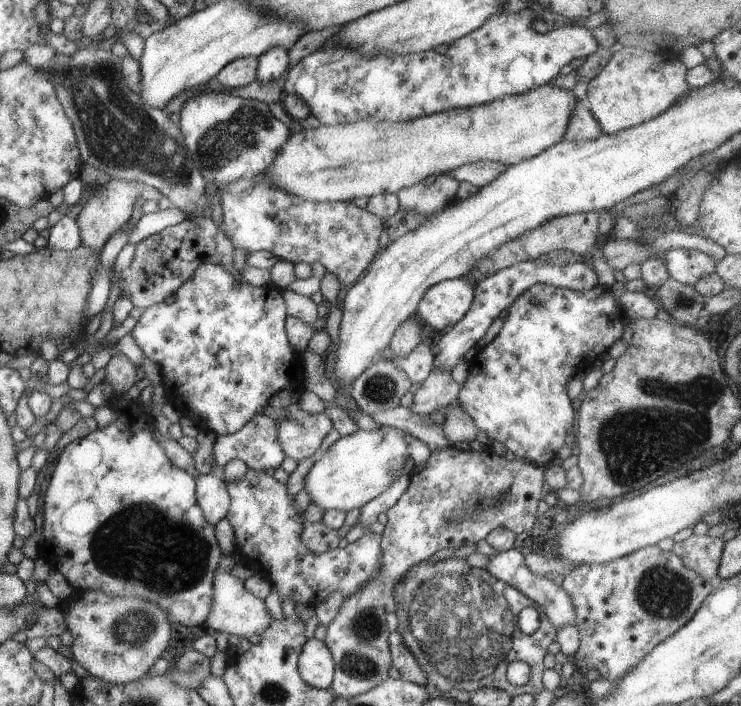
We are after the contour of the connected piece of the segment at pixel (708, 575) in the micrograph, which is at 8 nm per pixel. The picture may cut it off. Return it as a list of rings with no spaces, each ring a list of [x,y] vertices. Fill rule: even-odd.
[[[691,534],[681,542],[673,542],[673,552],[686,568],[697,572],[705,580],[716,580],[717,566],[724,548],[720,537]]]

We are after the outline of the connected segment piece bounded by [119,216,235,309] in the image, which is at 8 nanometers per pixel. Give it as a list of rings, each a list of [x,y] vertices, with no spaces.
[[[209,216],[188,221],[184,219],[136,244],[131,263],[121,280],[119,294],[127,298],[133,307],[147,309],[173,295],[187,278],[193,276],[199,264],[231,268],[234,250],[231,242]]]

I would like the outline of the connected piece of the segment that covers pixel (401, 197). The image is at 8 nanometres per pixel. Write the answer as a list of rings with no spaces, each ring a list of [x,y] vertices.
[[[444,173],[438,175],[433,184],[429,184],[429,186],[419,182],[401,188],[395,194],[399,207],[405,208],[407,212],[428,216],[440,212],[447,205],[452,204],[455,201],[457,188],[457,180],[453,180],[449,174]]]

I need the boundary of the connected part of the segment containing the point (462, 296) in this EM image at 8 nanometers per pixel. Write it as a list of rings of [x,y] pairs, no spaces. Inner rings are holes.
[[[466,278],[442,280],[423,294],[414,316],[426,329],[443,330],[463,318],[471,307],[473,296],[474,288]]]

